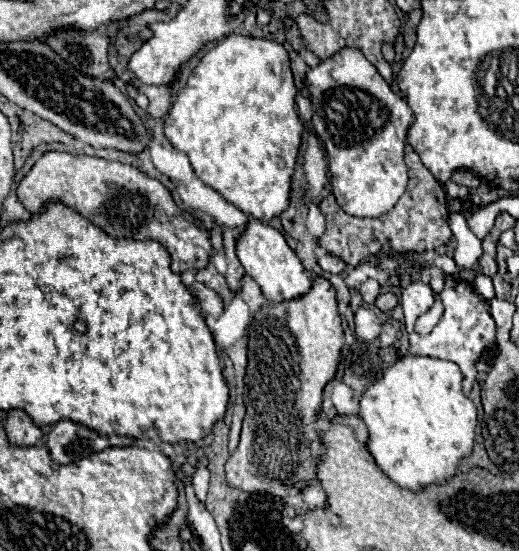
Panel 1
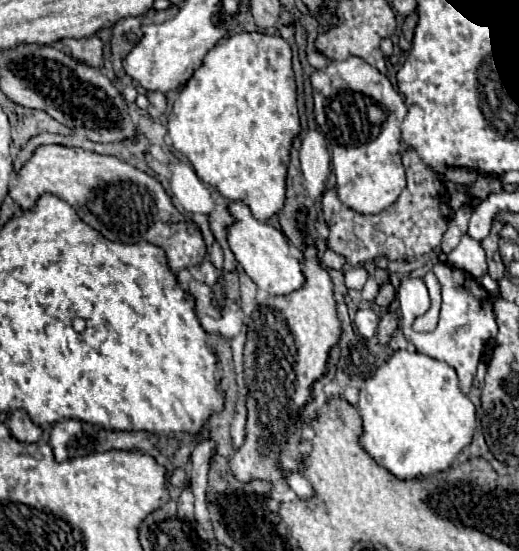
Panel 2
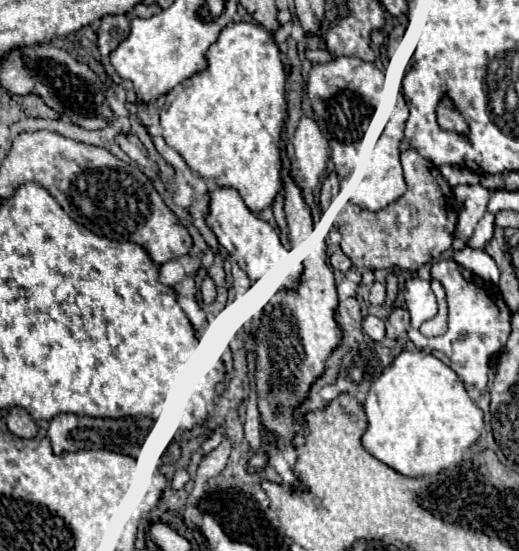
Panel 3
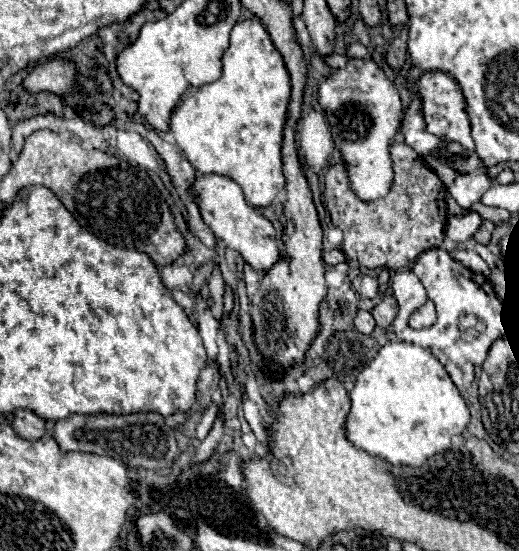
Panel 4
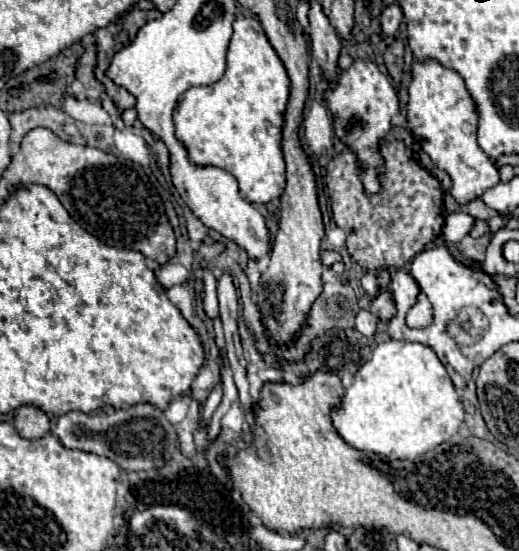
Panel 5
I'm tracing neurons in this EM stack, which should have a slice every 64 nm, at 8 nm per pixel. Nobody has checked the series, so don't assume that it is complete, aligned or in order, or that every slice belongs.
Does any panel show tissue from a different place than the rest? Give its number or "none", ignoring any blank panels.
none

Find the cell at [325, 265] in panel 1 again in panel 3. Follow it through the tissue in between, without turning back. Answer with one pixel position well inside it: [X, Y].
[340, 261]

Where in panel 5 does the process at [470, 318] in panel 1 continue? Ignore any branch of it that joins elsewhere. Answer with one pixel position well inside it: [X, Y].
[460, 300]

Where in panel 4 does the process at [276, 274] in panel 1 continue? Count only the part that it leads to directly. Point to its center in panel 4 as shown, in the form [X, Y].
[225, 211]

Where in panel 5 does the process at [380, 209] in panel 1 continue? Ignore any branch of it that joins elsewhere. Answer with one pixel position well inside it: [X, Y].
[363, 103]

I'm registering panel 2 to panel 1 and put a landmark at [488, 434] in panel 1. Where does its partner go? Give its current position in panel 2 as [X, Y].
[488, 434]

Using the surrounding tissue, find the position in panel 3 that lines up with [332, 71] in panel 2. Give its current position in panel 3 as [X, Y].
[325, 67]

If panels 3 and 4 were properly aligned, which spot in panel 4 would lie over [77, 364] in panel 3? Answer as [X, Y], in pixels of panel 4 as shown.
[83, 368]

